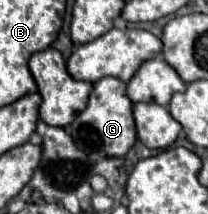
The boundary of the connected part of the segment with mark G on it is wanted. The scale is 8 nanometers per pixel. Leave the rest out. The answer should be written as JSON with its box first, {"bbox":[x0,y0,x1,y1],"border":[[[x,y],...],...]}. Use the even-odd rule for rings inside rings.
{"bbox":[67,77,137,157],"border":[[[103,77],[93,85],[93,93],[89,95],[87,109],[77,115],[77,119],[67,125],[69,135],[85,153],[105,151],[107,157],[123,157],[137,141],[135,121],[133,121],[133,103],[127,97],[127,83],[117,77]]]}

